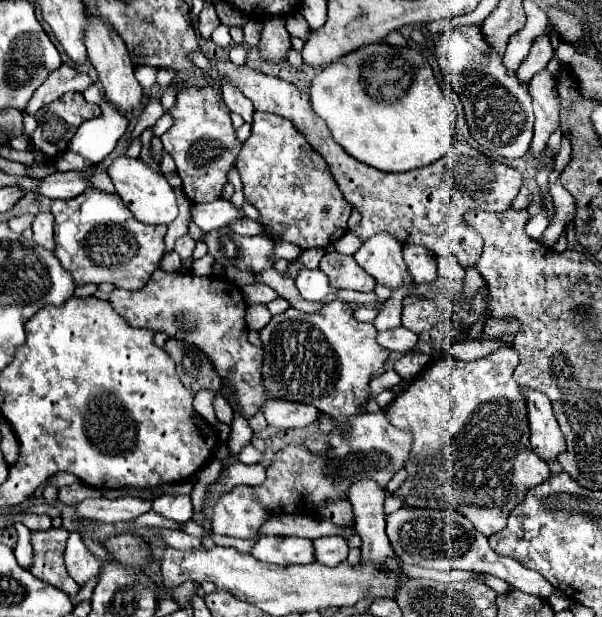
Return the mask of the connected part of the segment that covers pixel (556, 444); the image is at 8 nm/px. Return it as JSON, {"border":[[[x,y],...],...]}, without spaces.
{"border":[[[520,388],[520,394],[526,398],[532,450],[542,460],[556,460],[558,454],[566,450],[566,440],[556,422],[550,400],[542,392],[530,388]]]}

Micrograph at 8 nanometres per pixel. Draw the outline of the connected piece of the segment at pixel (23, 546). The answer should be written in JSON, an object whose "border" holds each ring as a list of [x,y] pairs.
{"border":[[[16,522],[15,529],[18,534],[18,543],[14,551],[15,557],[20,566],[29,569],[33,558],[33,550],[30,544],[31,531],[21,522]]]}

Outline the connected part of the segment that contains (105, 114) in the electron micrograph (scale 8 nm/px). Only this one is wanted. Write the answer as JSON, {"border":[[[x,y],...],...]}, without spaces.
{"border":[[[96,84],[88,87],[83,96],[87,102],[95,103],[102,108],[98,118],[82,122],[74,138],[70,140],[70,150],[88,158],[92,164],[100,164],[128,132],[128,118],[103,100]]]}

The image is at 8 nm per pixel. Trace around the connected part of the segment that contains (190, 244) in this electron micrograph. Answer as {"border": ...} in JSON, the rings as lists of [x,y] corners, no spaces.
{"border":[[[186,234],[186,236],[182,236],[182,238],[176,240],[176,244],[174,244],[174,252],[178,252],[180,258],[192,258],[194,244],[196,244],[196,242]]]}

